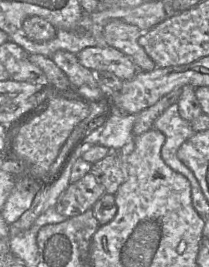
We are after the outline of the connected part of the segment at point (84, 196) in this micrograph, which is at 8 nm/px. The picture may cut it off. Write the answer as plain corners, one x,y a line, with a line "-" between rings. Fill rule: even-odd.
89,172
79,181
70,183
55,208
59,214
72,218
92,209
105,193
104,186

